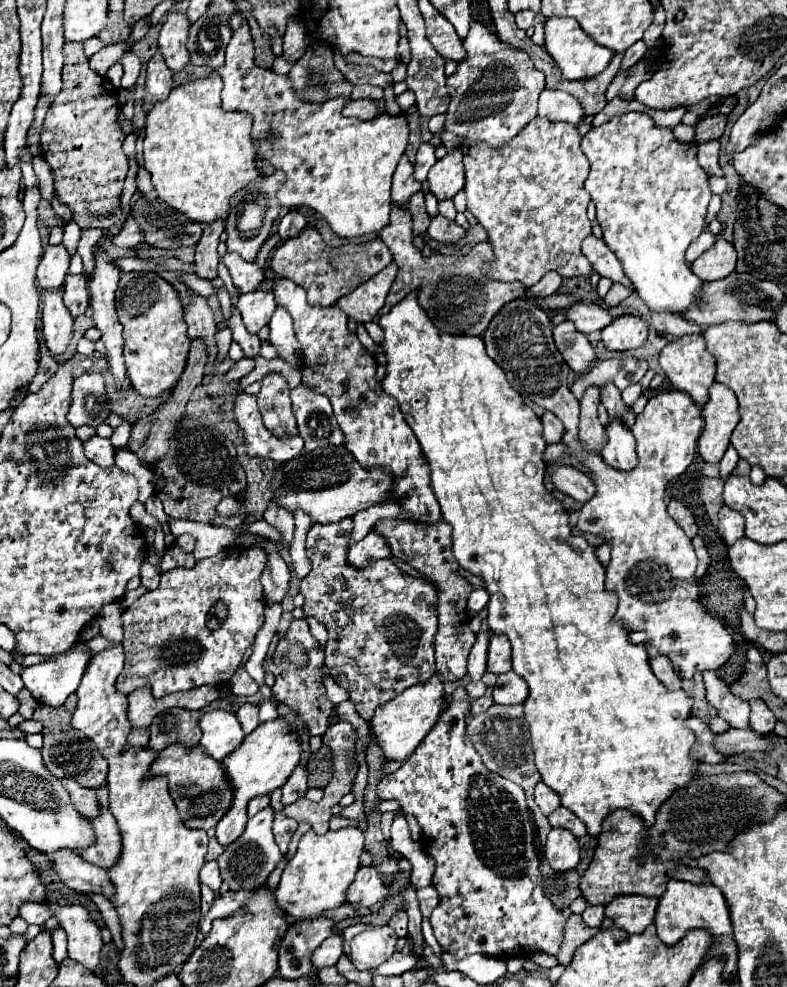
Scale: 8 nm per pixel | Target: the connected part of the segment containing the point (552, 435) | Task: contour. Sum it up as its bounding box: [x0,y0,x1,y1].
[540,411,564,443]

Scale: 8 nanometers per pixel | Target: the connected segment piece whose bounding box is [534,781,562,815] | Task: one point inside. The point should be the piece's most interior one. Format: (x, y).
(548, 801)

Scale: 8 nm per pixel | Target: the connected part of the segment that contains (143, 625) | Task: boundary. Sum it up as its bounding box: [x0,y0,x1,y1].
[116,547,266,697]

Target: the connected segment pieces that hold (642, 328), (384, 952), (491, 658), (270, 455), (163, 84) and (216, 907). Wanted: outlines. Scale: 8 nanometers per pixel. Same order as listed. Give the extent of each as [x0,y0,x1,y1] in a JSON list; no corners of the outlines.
[[602,315,648,351],[342,923,398,971],[488,635,512,673],[234,393,304,461],[144,51,172,105],[200,891,248,933]]

